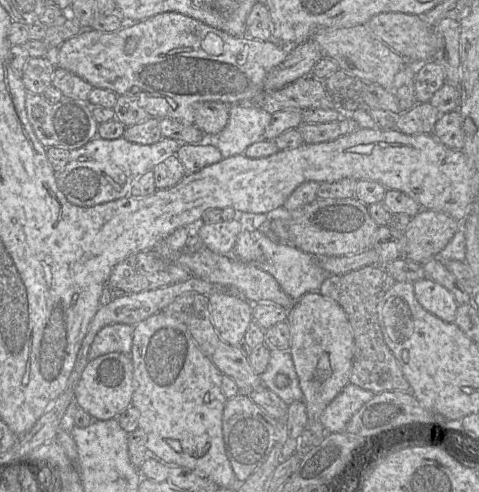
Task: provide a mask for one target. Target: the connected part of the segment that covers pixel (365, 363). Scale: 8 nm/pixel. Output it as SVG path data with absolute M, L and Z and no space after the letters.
M370 265L344 275L330 275L319 289L323 296L332 298L343 308L352 328L354 355L349 383L374 394L384 391L411 393L410 384L384 341L377 314L379 301L395 283L383 268Z

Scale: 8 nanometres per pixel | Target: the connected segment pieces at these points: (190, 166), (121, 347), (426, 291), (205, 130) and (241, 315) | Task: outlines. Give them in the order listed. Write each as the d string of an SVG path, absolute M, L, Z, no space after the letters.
M204 137L199 143L181 144L175 155L183 164L187 174L198 172L223 159L219 149L206 142Z
M112 324L103 327L91 344L88 361L113 352L130 355L133 330L134 326L126 324Z
M426 277L414 282L414 293L425 310L445 322L455 321L459 305L447 288Z
M219 101L194 104L194 125L204 136L217 136L229 120L229 105Z
M217 289L209 295L212 324L219 337L231 346L242 346L252 322L252 303L227 290Z

